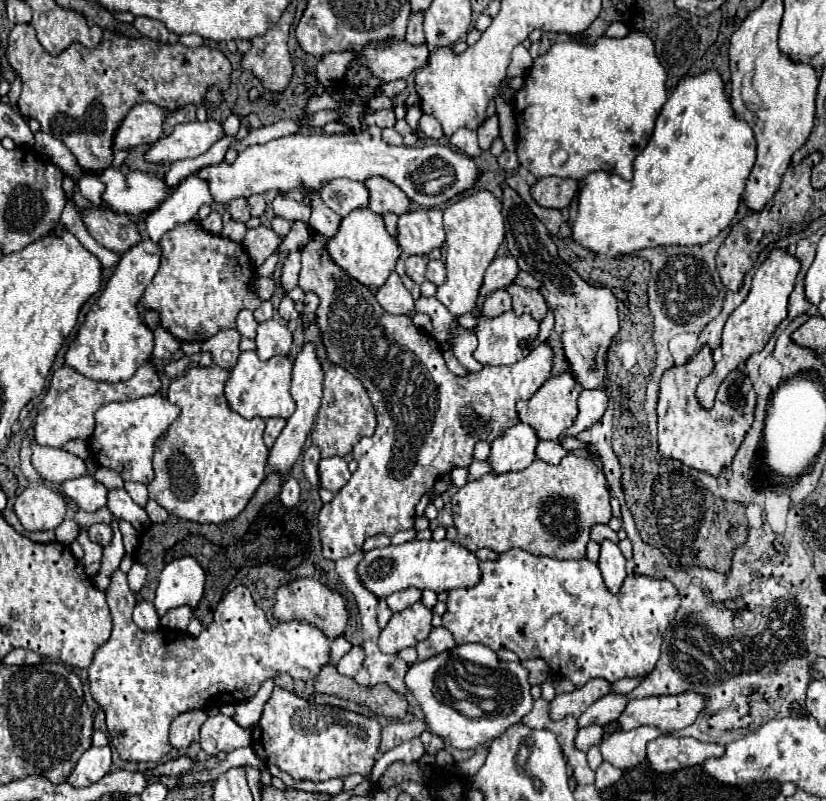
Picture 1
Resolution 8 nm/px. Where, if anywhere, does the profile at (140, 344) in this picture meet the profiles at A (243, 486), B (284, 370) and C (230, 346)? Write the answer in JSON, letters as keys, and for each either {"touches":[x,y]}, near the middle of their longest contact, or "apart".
{"A":"apart","B":"apart","C":"apart"}

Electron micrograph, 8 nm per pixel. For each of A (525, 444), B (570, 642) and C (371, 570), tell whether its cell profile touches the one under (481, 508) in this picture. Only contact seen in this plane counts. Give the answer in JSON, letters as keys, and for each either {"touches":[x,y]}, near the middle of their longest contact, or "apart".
{"A":{"touches":[513,471]},"B":{"touches":[541,554]},"C":{"touches":[465,546]}}

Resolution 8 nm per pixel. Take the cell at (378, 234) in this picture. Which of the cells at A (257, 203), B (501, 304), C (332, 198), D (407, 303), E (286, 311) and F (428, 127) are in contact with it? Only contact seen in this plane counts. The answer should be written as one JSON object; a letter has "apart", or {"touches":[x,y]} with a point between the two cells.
{"A":"apart","B":"apart","C":{"touches":[354,209]},"D":{"touches":[384,281]},"E":"apart","F":"apart"}

